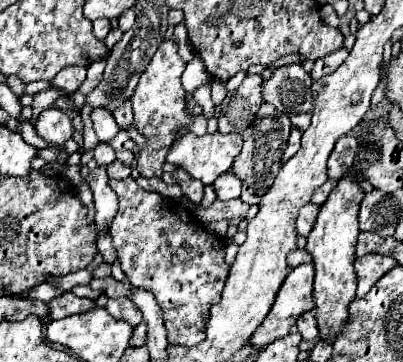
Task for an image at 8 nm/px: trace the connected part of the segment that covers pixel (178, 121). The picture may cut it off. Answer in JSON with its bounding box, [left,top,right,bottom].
[132,39,206,177]

